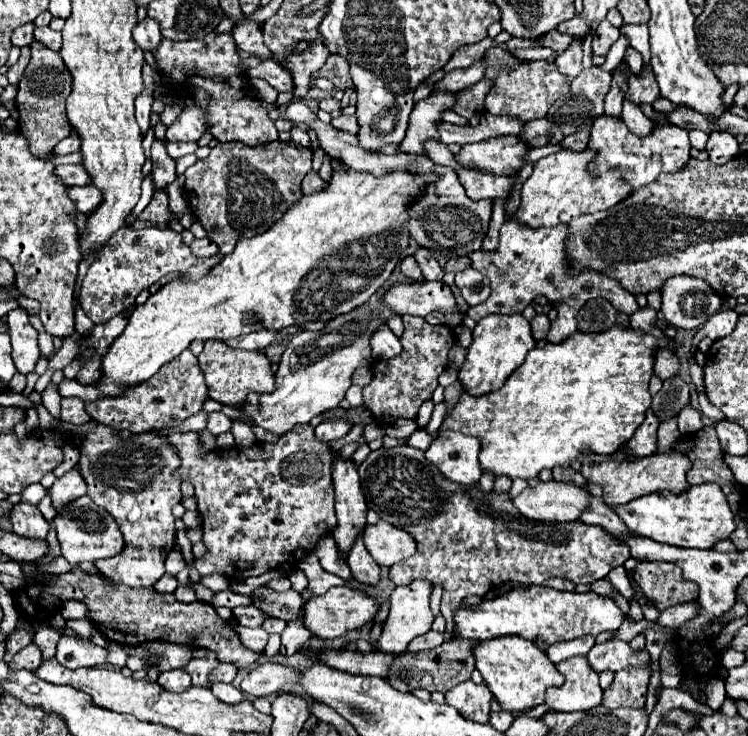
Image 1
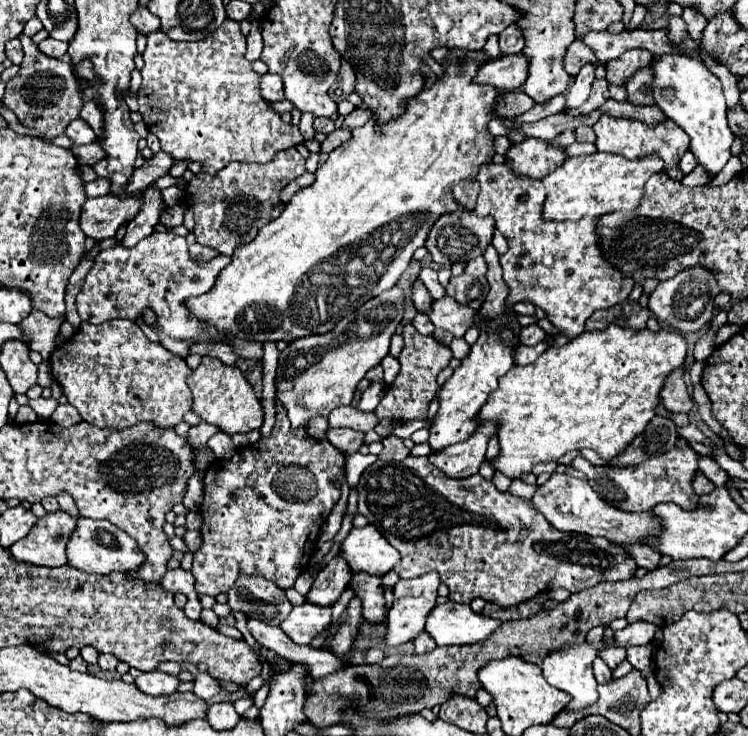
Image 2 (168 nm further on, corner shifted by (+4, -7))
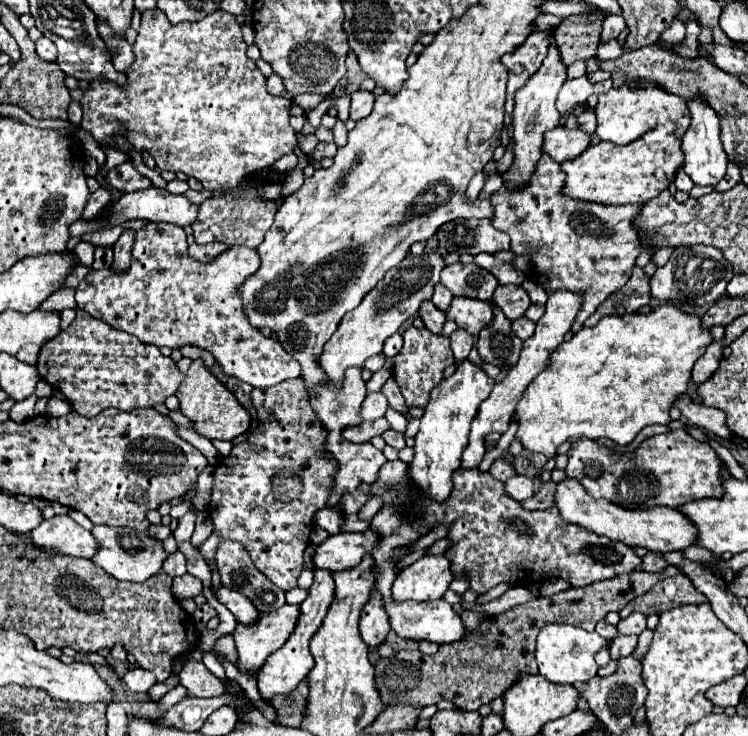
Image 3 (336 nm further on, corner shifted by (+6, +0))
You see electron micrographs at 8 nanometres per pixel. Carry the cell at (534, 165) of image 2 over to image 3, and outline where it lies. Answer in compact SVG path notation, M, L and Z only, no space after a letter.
M555 127L551 131L545 131L543 135L543 147L541 151L549 155L553 161L563 163L567 159L575 159L589 147L591 135L585 131L569 131L567 127Z

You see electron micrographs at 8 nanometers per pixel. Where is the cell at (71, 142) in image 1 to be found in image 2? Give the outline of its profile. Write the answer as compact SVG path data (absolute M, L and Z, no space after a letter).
M75 118L71 122L71 126L67 126L65 134L75 142L75 144L91 144L97 140L95 132L91 130L91 126L83 120L83 118Z

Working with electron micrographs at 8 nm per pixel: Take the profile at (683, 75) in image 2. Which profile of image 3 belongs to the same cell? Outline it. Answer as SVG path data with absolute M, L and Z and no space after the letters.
M693 95L691 99L687 99L687 109L691 113L691 125L681 143L685 155L683 169L697 185L717 185L727 169L727 153L723 151L719 115L715 115L713 107L707 107L707 103L703 103L703 95Z

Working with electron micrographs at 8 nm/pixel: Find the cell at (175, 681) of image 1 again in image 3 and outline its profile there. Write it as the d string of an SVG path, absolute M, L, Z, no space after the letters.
M135 667L135 669L129 669L123 677L123 681L127 683L127 687L135 693L147 693L155 683L155 673L153 671L147 671L147 669L141 669L141 667Z

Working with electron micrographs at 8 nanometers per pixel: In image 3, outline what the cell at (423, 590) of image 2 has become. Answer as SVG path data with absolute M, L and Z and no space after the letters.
M425 555L399 573L393 583L393 599L397 603L409 599L439 599L447 591L451 579L449 561L443 555Z

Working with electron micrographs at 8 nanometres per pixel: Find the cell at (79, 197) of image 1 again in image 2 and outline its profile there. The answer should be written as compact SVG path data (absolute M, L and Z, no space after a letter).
M101 196L89 198L85 202L85 210L81 214L81 230L85 236L93 240L115 238L119 226L131 222L143 206L143 196L135 198L117 198L117 196Z

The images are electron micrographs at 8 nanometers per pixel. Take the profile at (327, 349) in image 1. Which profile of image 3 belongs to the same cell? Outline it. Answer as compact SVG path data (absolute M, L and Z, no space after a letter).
M423 253L419 257L407 255L399 267L387 271L387 275L373 287L365 299L355 307L353 311L345 313L341 319L337 331L331 335L331 339L325 343L321 355L317 357L319 369L325 371L325 381L315 387L315 391L321 391L323 387L331 387L333 391L343 387L345 371L349 367L363 367L363 363L379 355L383 351L383 343L387 337L397 333L397 329L403 325L405 319L413 317L421 305L421 301L431 299L433 285L439 283L439 273L445 267L445 261L437 253Z

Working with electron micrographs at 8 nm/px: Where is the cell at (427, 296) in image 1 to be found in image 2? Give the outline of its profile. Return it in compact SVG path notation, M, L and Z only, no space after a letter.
M449 296L435 300L433 310L427 316L437 328L449 330L453 336L459 336L459 338L463 338L465 332L471 326L475 326L475 310L471 306L455 302Z

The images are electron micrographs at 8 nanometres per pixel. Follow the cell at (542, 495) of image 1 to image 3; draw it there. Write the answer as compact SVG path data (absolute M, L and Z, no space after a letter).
M565 477L555 489L555 507L561 519L567 523L581 525L597 535L605 535L611 541L621 541L629 547L645 547L647 551L679 551L695 543L695 527L677 509L671 507L649 507L649 509L625 509L607 499L595 499L583 491L579 479Z

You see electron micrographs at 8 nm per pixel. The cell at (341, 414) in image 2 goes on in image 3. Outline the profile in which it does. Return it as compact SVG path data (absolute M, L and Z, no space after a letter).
M369 393L369 397L365 397L363 405L361 405L361 411L359 411L359 417L363 421L371 421L371 419L379 419L385 415L389 403L385 399L383 393Z

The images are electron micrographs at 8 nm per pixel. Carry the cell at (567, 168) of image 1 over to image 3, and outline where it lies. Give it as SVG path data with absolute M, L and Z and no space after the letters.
M673 123L659 125L655 131L639 137L629 145L613 145L601 141L599 145L587 147L579 157L565 161L561 169L565 171L563 195L589 203L605 203L605 205L627 205L627 203L643 203L659 195L665 187L669 187L677 169L683 165L681 139L673 135Z

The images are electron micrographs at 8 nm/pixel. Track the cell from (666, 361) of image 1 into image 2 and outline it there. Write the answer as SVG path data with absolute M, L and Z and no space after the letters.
M673 370L673 374L667 378L665 388L661 390L661 402L669 412L675 414L689 414L693 410L693 400L683 382L683 370Z

